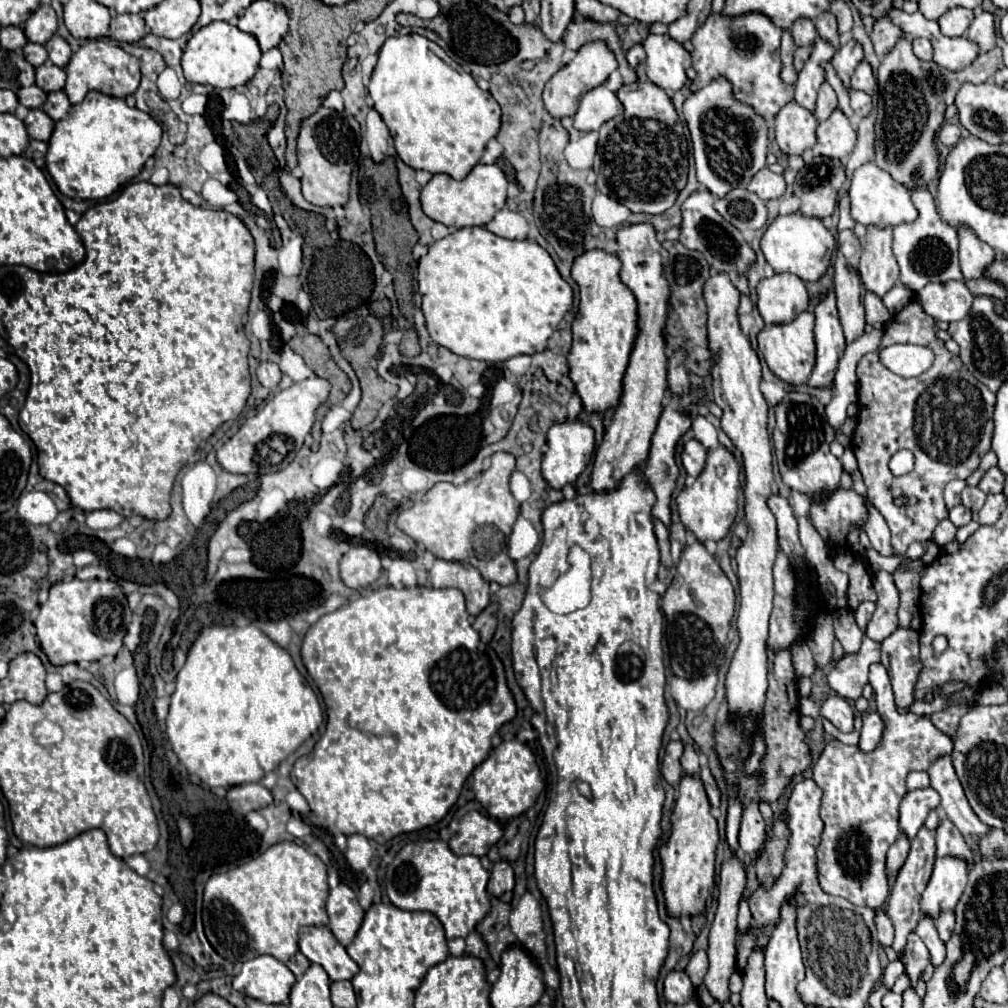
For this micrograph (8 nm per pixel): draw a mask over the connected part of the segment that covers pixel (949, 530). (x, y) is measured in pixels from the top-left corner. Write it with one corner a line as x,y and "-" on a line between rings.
945,518
945,520
941,520
941,522
937,524
935,534
933,534
933,540
943,548
945,544
949,544
949,542
955,540
955,532
957,532
955,524
953,524
949,518

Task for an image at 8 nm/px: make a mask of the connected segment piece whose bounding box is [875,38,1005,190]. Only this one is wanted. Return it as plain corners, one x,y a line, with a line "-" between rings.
911,38
899,40
899,44
885,56
877,70
879,112
875,122
875,164
909,190
919,186
927,188
929,182
937,178
941,166
935,138
937,130
945,122
945,108
953,104
955,94
963,82
987,82
1003,66
1003,54
999,46
989,52
981,52
967,68
951,72
935,62
919,60
911,52

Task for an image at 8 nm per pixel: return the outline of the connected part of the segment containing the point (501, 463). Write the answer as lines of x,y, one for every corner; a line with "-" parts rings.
497,452
491,456
489,468
483,470
477,478
469,480
467,484
455,486
449,482
439,482
431,490
427,490
427,494
421,500
417,500
411,508
399,512
397,528
403,530
407,536
411,536
419,546
429,550
435,558
469,562
481,572
481,576
487,582
493,580
501,586
515,584
517,570
515,562
507,556
507,552
501,550
495,556
487,552
483,554
483,558
477,558
477,546
481,544
479,530
483,532
487,530
487,538
491,538
489,528
497,528
497,532
507,538
519,516
519,504
509,490
509,478
513,470
515,470
513,454

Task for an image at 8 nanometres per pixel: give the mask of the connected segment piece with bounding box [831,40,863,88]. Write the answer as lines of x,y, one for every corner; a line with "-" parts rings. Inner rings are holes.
849,40
847,44
843,44
837,50
837,54
833,56
831,64
833,64
837,76
843,80
845,88
849,88
849,78
861,60
863,60
863,48
857,40

